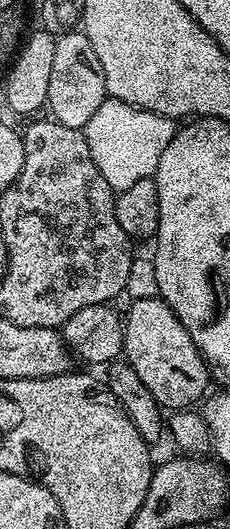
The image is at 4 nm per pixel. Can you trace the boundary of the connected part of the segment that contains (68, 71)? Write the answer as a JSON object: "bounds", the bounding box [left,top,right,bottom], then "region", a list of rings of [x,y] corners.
{"bounds":[46,30,107,130],"region":[[[81,30],[58,35],[46,103],[48,110],[51,110],[52,119],[61,122],[62,125],[81,130],[107,97],[104,70],[101,69],[101,62],[97,62],[97,54],[94,53],[88,36]]]}

